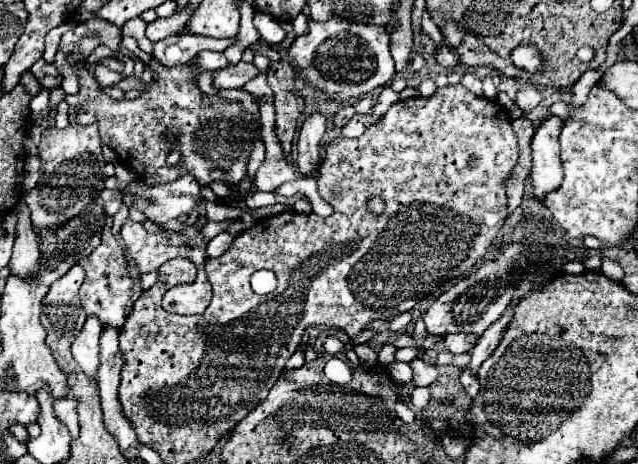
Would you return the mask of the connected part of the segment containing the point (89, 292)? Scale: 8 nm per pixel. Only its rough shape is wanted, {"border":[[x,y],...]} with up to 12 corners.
{"border":[[110,233],[80,259],[82,307],[120,329],[134,281]]}

